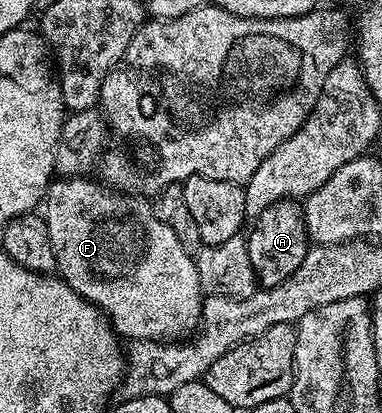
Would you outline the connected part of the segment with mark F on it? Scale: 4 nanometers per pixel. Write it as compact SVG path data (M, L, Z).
M61 176L50 182L48 190L45 191L43 199L43 217L47 224L47 232L51 235L51 248L55 252L57 261L56 273L65 279L65 283L79 296L86 298L88 302L94 302L101 309L102 314L108 318L118 335L126 339L136 340L138 338L156 338L158 340L173 340L178 336L189 336L201 325L201 303L203 301L203 287L199 280L199 272L194 255L187 253L183 244L179 244L179 236L155 216L152 201L148 197L138 196L133 192L118 192L113 188L100 186L97 182L88 182L85 176Z

